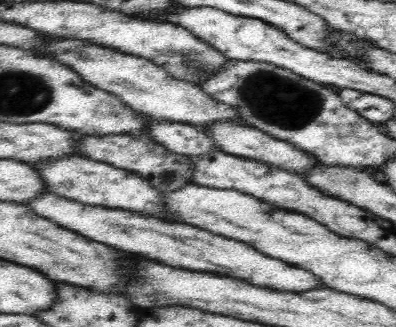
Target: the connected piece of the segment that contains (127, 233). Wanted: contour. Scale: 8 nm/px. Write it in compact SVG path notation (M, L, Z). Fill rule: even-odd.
M49 192L35 198L35 201L31 201L28 205L37 215L51 219L53 223L57 223L65 229L77 231L79 235L83 235L87 239L105 243L109 247L117 247L121 251L137 253L147 259L155 259L155 261L171 265L171 267L179 267L179 269L187 269L187 271L211 271L217 275L245 279L247 283L251 283L255 287L265 287L277 292L303 293L325 288L324 283L307 269L289 265L279 259L271 259L245 243L239 243L233 239L223 239L219 235L213 235L209 231L203 231L203 229L197 229L191 225L165 223L165 220L123 211L119 208L90 206Z

